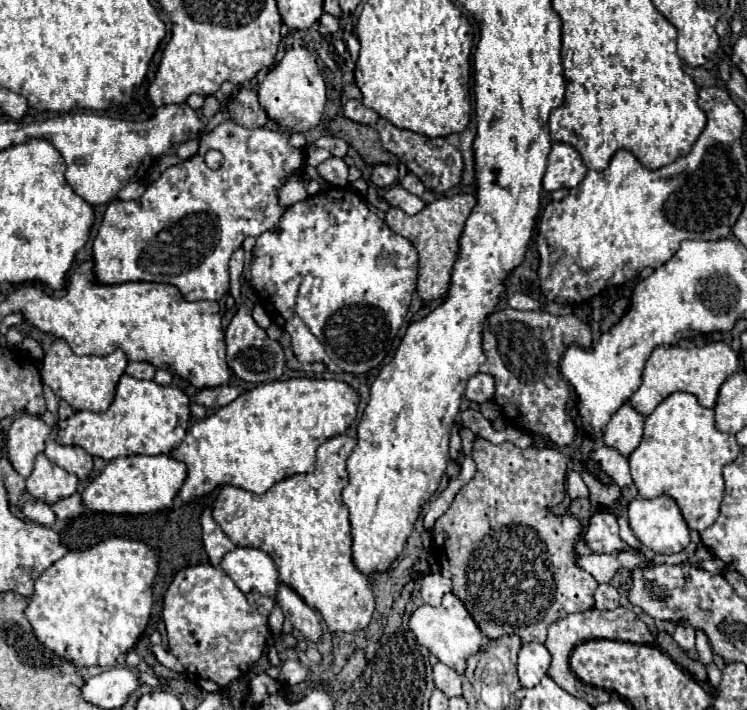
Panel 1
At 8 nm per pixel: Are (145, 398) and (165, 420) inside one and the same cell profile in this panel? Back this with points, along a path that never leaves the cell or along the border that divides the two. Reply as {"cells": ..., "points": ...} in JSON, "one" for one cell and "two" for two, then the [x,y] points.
{"cells":"one","points":[[152,412]]}

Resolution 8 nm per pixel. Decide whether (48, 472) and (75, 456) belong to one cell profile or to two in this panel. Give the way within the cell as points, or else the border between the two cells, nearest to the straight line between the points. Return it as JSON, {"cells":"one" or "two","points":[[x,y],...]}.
{"cells":"two","points":[[44,452],[44,455],[52,463],[62,467],[68,473],[76,475],[81,485]]}

